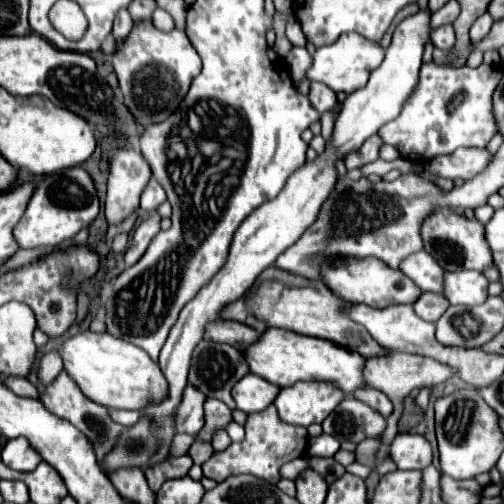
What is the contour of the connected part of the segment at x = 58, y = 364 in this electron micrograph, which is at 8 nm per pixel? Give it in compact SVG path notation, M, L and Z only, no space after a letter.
M56 351L44 355L38 363L38 381L40 381L40 385L48 387L48 383L52 383L56 379L56 375L60 375L62 369L64 369L62 359Z

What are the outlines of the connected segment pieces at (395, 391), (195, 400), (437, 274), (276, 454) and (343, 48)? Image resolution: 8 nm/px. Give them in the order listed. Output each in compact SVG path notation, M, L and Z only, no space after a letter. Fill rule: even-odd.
M388 353L380 359L366 359L366 369L364 369L364 377L368 381L370 387L380 389L382 393L388 395L388 399L392 401L394 410L390 417L387 418L387 427L382 434L384 443L391 445L397 434L397 423L402 414L402 401L404 397L410 395L410 391L414 387L422 389L422 387L432 387L436 383L444 383L450 377L454 377L456 371L452 371L452 367L448 367L446 363L440 363L432 357L422 357L422 355L410 355L410 353Z
M187 385L182 403L176 411L176 431L180 433L200 433L204 427L204 399L206 395L196 387Z
M426 251L412 253L400 263L400 271L408 275L422 291L432 291L444 295L444 275L446 271L428 255Z
M274 405L266 407L260 413L252 413L246 419L246 437L240 443L230 443L228 449L224 451L216 451L204 465L204 475L214 479L214 481L224 481L228 475L240 475L240 473L248 473L248 475L256 475L260 479L266 479L270 483L278 483L280 481L280 465L302 457L306 453L308 447L308 431L304 427L292 427L286 425L278 419L278 411Z
M344 33L334 43L316 47L316 51L312 55L312 65L306 71L306 79L308 81L320 81L336 93L338 91L352 93L352 91L364 87L370 73L382 63L384 53L386 51L378 43L362 39L362 35L356 35L356 33Z

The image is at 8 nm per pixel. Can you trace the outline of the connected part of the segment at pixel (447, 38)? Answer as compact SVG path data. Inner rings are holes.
M444 25L444 27L438 27L436 31L432 31L432 41L438 49L444 49L444 51L450 51L456 43L456 37L454 37L454 29L452 25Z

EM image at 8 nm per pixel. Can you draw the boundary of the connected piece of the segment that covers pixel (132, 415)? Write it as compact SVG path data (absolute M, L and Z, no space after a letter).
M114 409L110 415L116 423L126 425L126 427L132 427L132 425L136 425L136 421L140 421L140 411L118 411L118 409Z

